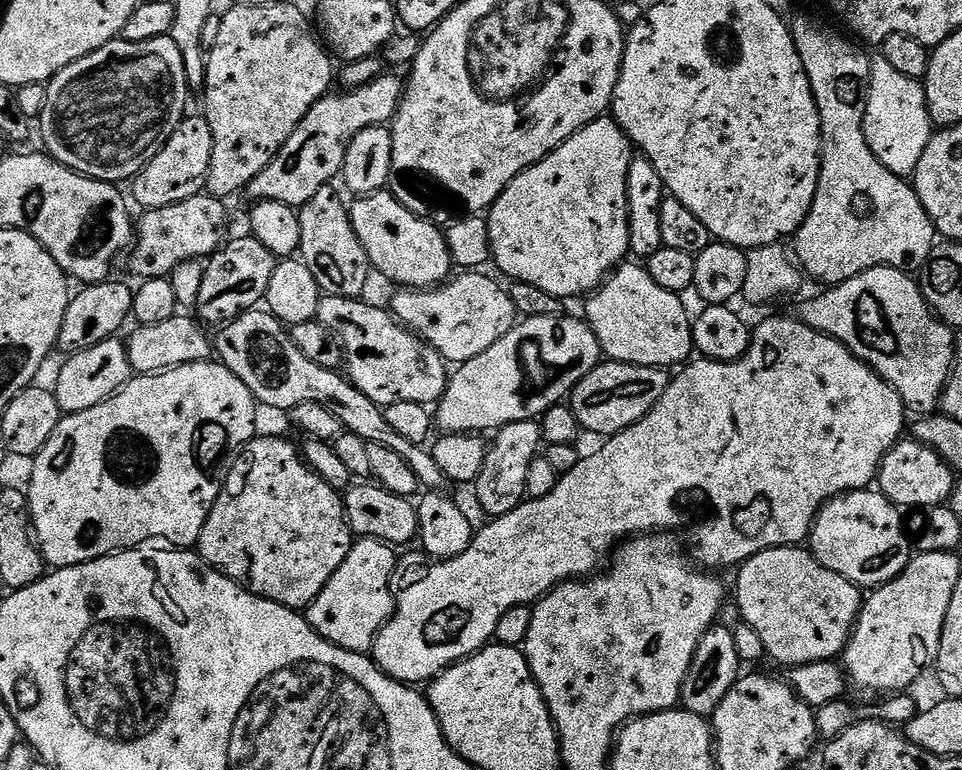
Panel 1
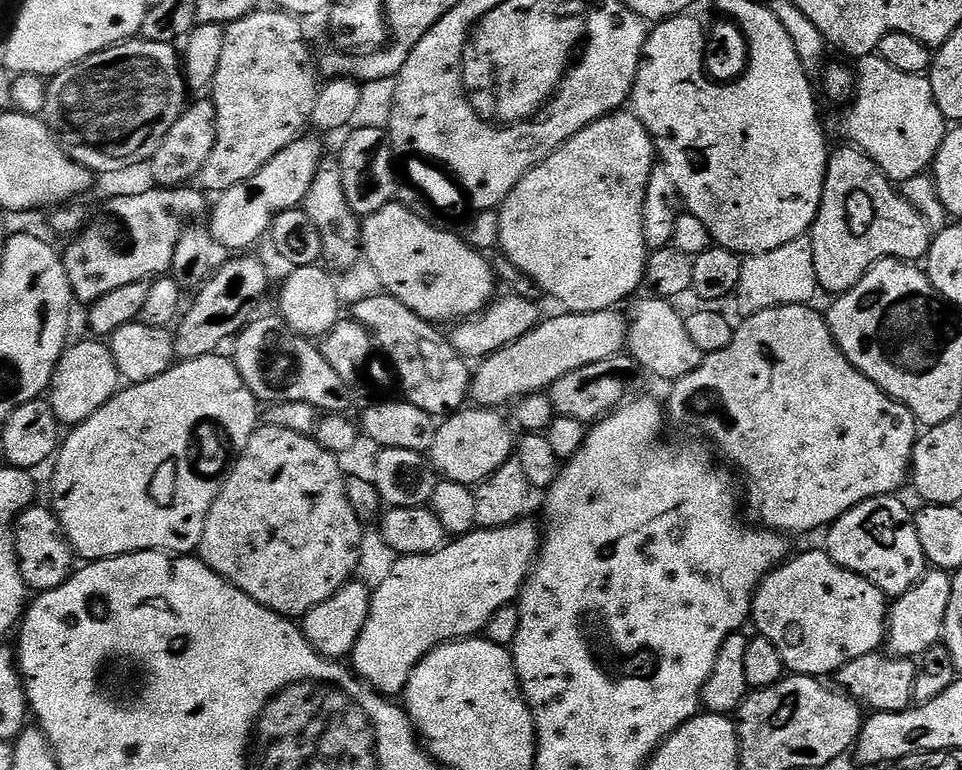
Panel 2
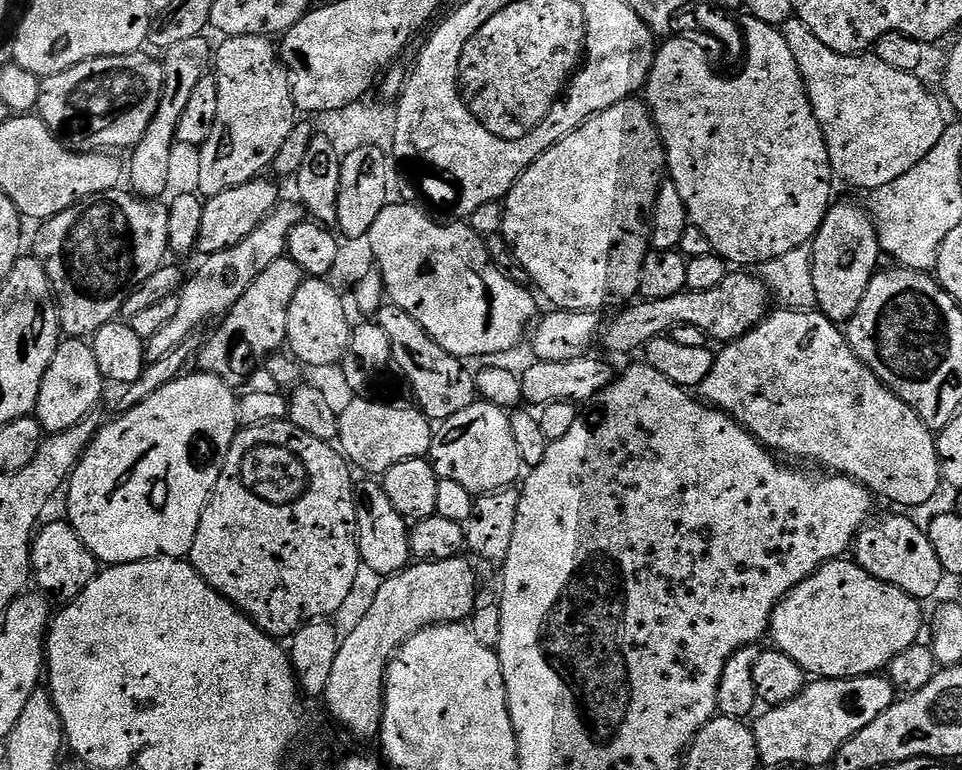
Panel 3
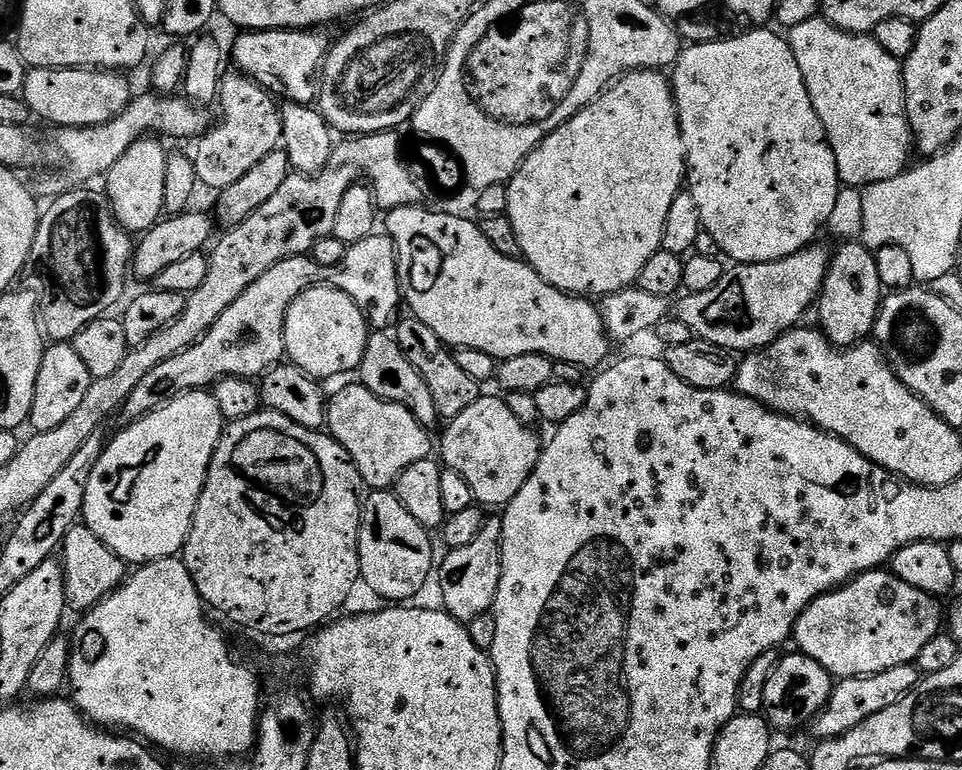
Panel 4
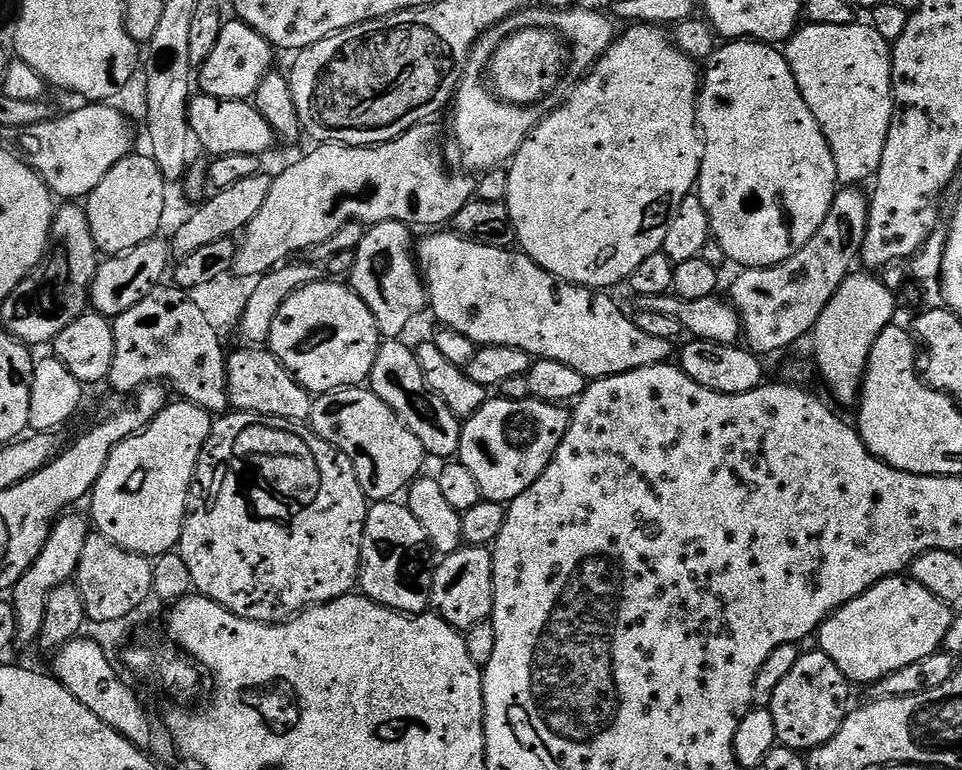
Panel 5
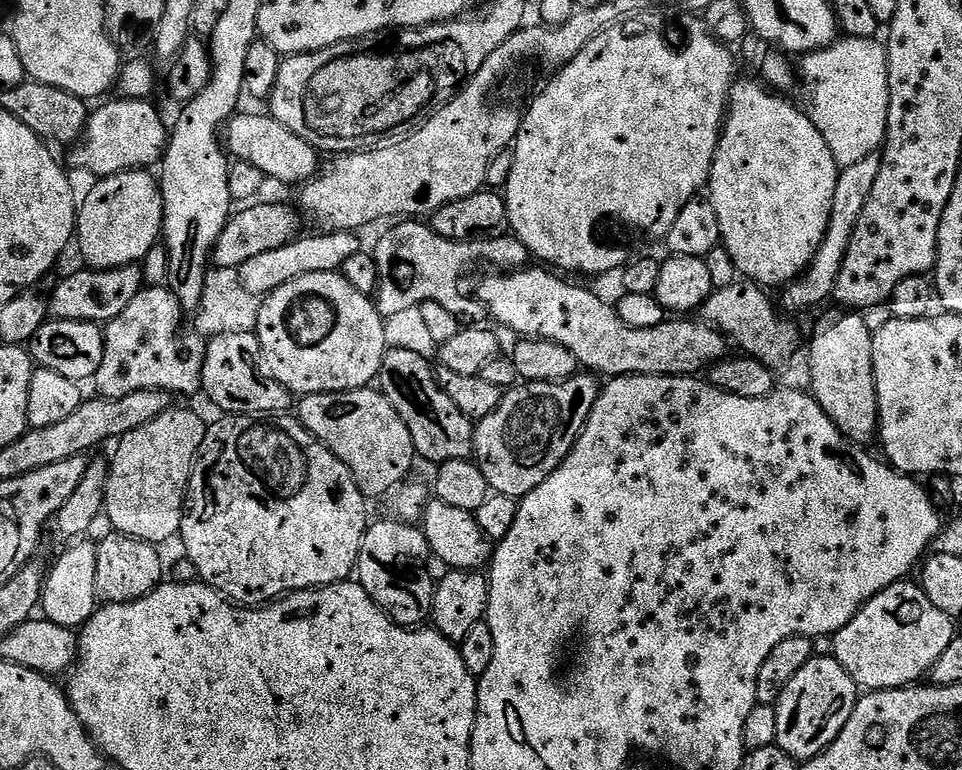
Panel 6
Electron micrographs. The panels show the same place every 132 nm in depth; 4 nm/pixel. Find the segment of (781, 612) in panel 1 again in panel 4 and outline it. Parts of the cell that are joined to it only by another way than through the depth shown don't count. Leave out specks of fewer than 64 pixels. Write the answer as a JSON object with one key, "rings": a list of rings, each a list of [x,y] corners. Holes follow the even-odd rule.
{"rings":[[[877,570],[875,572],[864,572],[860,576],[855,576],[853,580],[843,584],[841,588],[833,588],[831,592],[827,592],[824,596],[820,596],[814,602],[810,602],[810,606],[806,606],[806,610],[798,618],[796,630],[794,633],[794,644],[796,644],[801,653],[810,658],[814,658],[814,662],[818,662],[833,678],[840,680],[849,680],[855,676],[869,676],[870,674],[878,674],[882,670],[890,670],[890,666],[902,666],[915,662],[918,654],[922,654],[922,646],[926,646],[926,642],[930,642],[935,636],[941,635],[942,632],[942,608],[938,605],[937,597],[926,594],[922,590],[914,590],[914,586],[910,586],[906,582],[902,582],[891,571]]]}

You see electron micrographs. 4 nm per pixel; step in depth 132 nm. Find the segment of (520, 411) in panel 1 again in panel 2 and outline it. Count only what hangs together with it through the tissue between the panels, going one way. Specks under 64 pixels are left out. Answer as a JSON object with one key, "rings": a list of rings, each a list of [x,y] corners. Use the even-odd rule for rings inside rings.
{"rings":[[[616,310],[568,312],[549,320],[548,317],[541,319],[530,334],[479,361],[477,368],[480,369],[477,372],[475,369],[470,380],[471,399],[477,405],[496,410],[501,407],[499,404],[507,405],[531,392],[544,392],[562,374],[570,374],[570,370],[582,370],[582,366],[594,366],[594,362],[621,355],[628,342],[628,320],[620,314]]]}

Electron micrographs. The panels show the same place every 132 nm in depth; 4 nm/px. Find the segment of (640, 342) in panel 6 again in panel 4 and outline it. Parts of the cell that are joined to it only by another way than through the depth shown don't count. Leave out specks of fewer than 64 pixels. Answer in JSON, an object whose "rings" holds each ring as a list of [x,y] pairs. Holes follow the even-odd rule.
{"rings":[[[424,207],[391,209],[387,213],[386,234],[396,244],[403,303],[412,311],[409,313],[430,326],[449,349],[482,350],[482,354],[490,354],[497,362],[518,358],[518,354],[538,354],[581,370],[599,369],[609,359],[608,331],[604,329],[599,307],[591,299],[572,296],[550,286],[527,260],[494,250],[475,219],[451,216],[448,212],[431,212]]]}

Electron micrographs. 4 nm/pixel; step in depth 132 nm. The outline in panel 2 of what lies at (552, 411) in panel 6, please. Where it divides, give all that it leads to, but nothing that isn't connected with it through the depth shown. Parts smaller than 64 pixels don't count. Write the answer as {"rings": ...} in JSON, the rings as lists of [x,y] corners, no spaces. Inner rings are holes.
{"rings":[[[468,406],[459,412],[451,413],[437,427],[430,449],[430,463],[436,469],[437,477],[475,486],[489,480],[505,462],[513,459],[513,429],[509,421],[504,421],[500,414],[499,411],[483,406]]]}

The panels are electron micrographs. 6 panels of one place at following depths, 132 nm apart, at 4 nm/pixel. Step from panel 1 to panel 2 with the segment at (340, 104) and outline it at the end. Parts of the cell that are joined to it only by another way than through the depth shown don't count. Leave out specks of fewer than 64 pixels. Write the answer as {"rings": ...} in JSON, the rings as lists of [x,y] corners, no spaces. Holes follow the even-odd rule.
{"rings":[[[301,138],[295,140],[286,150],[282,150],[254,178],[246,178],[246,182],[238,182],[238,186],[230,186],[230,190],[219,193],[210,208],[212,221],[206,227],[212,233],[217,249],[229,248],[229,253],[240,254],[252,250],[260,239],[269,235],[272,219],[291,208],[303,205],[306,194],[310,190],[310,182],[318,170],[326,149],[316,140]]]}

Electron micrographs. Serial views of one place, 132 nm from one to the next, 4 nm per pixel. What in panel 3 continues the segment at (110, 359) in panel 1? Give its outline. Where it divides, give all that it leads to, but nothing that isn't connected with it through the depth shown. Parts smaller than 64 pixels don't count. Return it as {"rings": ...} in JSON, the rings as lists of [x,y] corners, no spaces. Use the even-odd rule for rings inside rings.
{"rings":[[[84,338],[61,339],[54,358],[50,358],[50,366],[46,366],[46,374],[38,390],[36,420],[48,434],[70,430],[70,426],[76,426],[97,411],[96,403],[104,388],[106,381],[102,370],[98,370],[91,343]]]}

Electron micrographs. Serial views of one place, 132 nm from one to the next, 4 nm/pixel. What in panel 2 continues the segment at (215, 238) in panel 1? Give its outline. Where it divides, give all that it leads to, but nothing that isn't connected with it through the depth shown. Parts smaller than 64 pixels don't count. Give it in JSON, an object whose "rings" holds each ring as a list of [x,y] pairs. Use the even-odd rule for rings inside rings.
{"rings":[[[151,187],[145,192],[132,192],[129,196],[116,196],[113,200],[106,201],[104,209],[93,220],[91,217],[79,235],[69,243],[73,244],[68,249],[63,249],[62,261],[65,276],[72,288],[72,295],[79,303],[81,300],[84,306],[91,306],[98,298],[110,294],[110,290],[130,286],[130,282],[151,281],[153,278],[165,275],[171,269],[174,246],[178,246],[178,238],[184,233],[186,222],[200,218],[203,212],[205,215],[209,211],[209,197],[199,187]]]}

